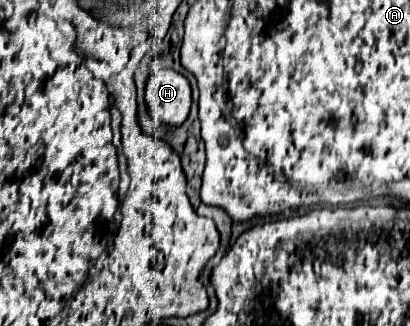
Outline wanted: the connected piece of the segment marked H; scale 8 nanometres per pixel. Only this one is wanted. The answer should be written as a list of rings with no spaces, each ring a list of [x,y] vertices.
[[[157,69],[147,79],[149,113],[167,125],[181,125],[191,107],[191,85],[175,69]]]

